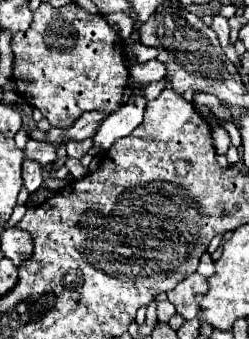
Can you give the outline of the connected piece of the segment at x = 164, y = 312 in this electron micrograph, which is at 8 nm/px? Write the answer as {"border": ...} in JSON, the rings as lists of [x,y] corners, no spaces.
{"border":[[[168,300],[159,301],[157,305],[157,317],[161,323],[168,323],[173,315],[176,314],[176,309]]]}

